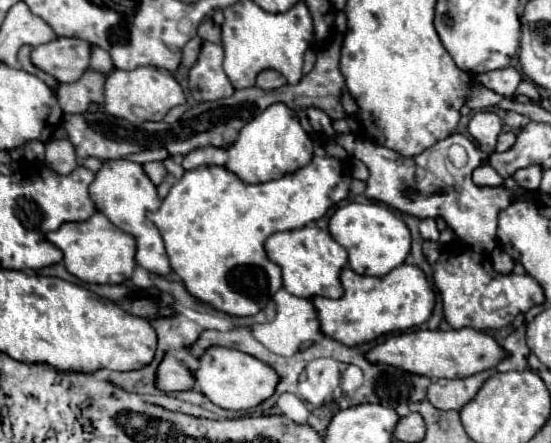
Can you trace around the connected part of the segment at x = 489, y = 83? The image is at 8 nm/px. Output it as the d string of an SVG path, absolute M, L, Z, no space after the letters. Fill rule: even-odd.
M505 67L505 69L481 73L477 75L477 81L499 95L515 95L515 89L521 81L521 73L515 67Z

